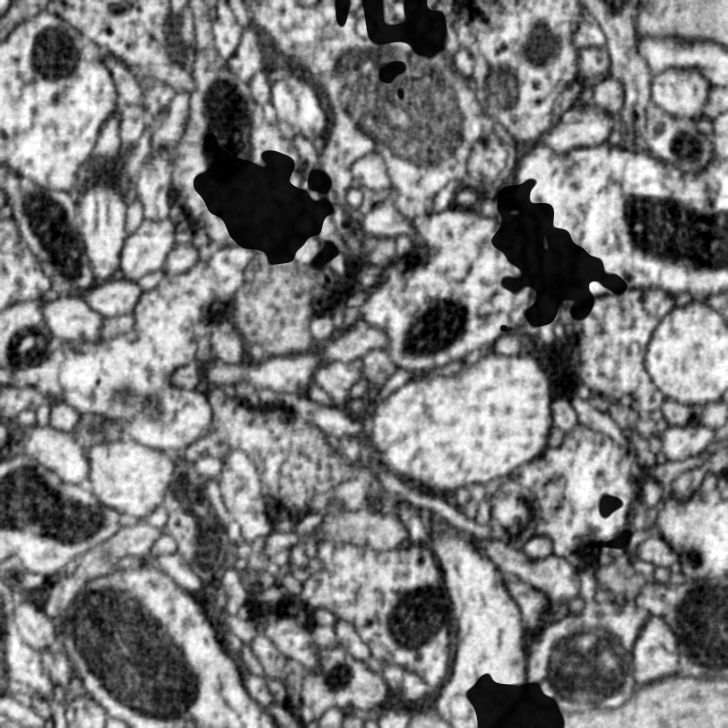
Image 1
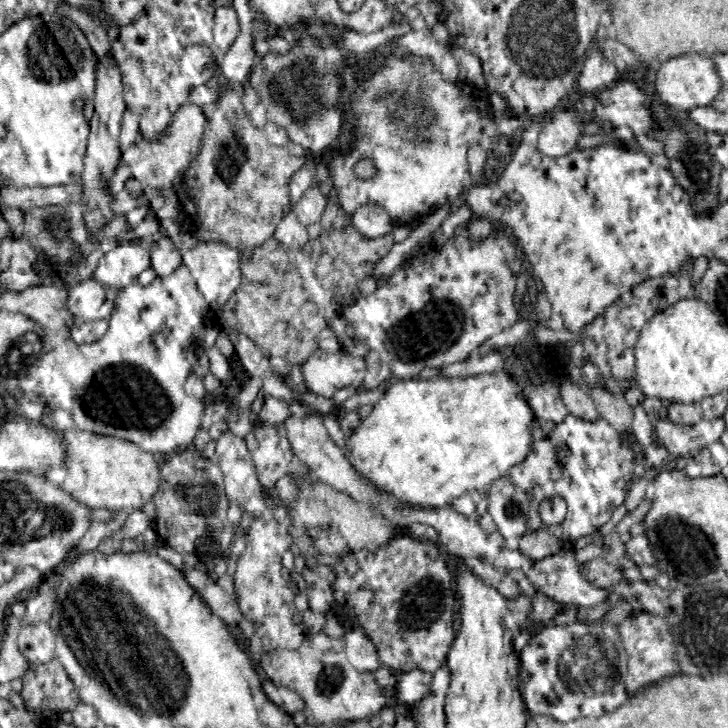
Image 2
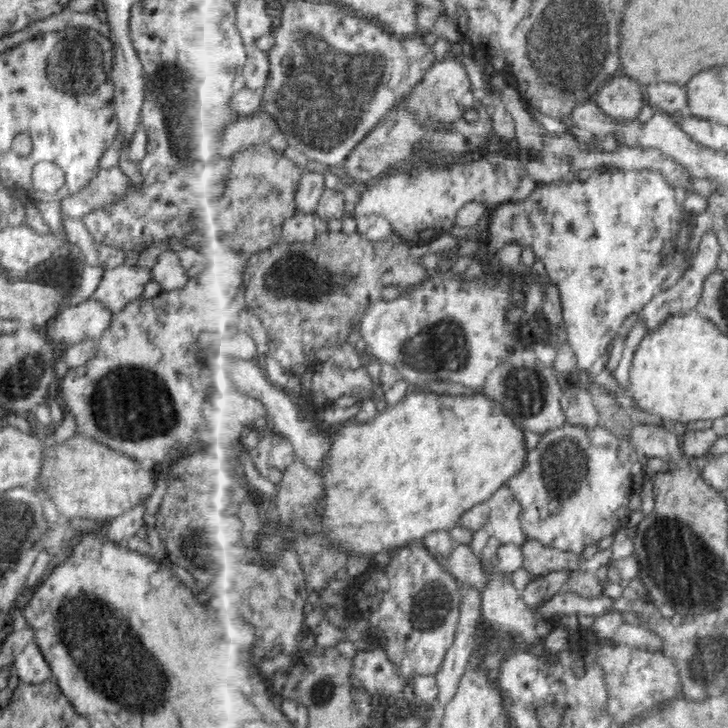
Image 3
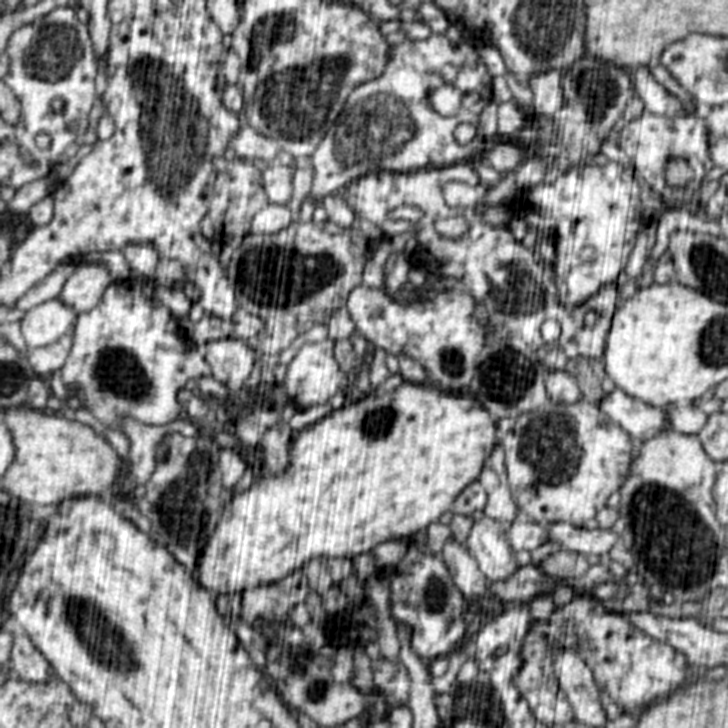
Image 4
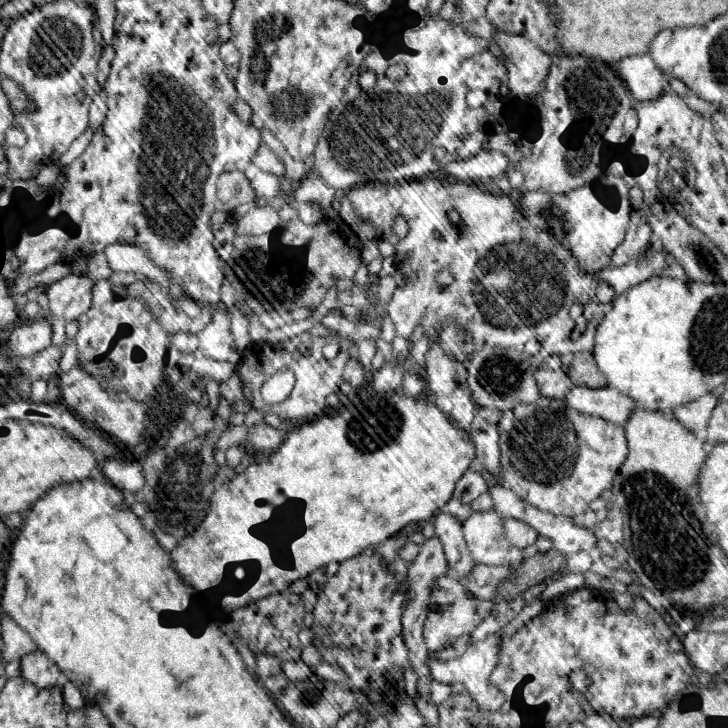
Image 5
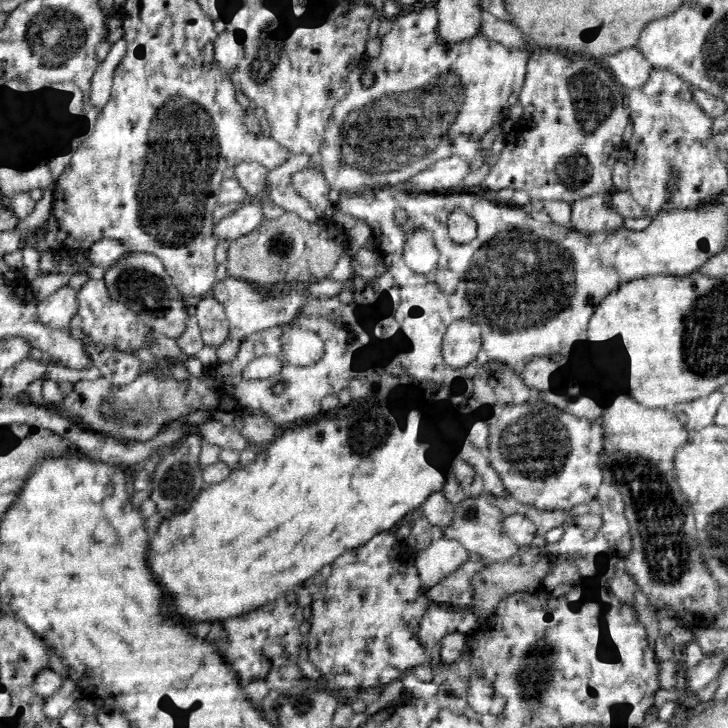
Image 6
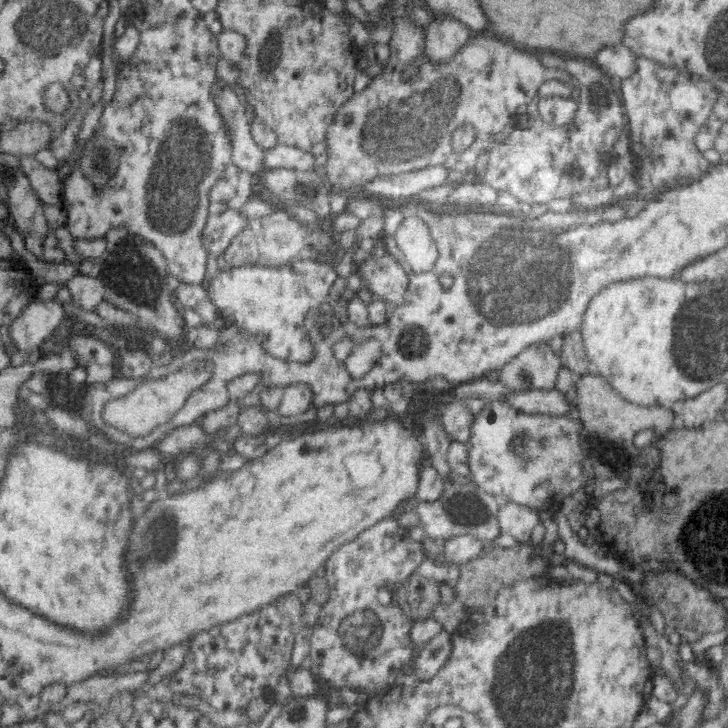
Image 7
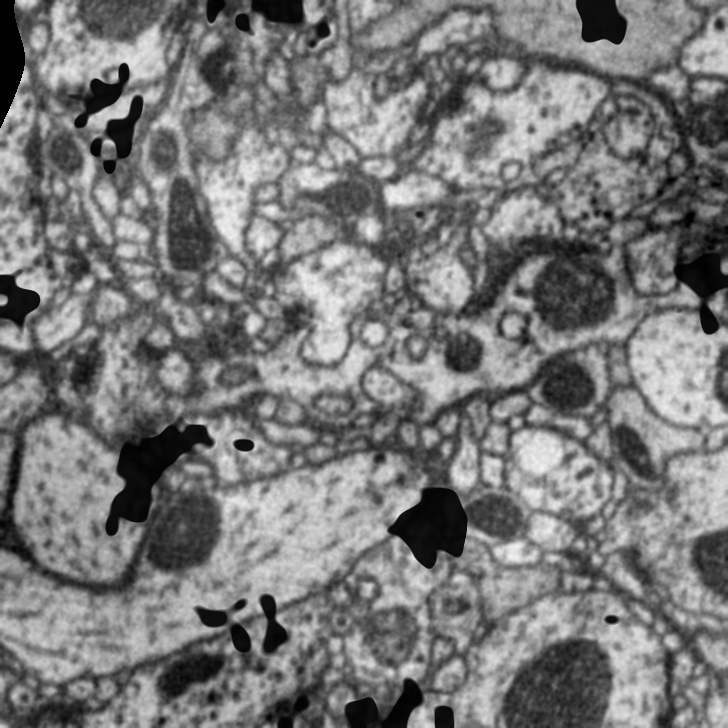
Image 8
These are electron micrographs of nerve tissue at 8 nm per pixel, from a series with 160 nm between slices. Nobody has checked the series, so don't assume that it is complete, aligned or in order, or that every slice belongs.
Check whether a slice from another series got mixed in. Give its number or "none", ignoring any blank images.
none

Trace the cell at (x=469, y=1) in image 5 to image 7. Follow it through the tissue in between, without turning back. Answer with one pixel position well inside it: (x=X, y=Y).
(x=445, y=36)

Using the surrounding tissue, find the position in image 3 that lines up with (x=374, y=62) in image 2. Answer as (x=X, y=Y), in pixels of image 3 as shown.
(x=398, y=72)

